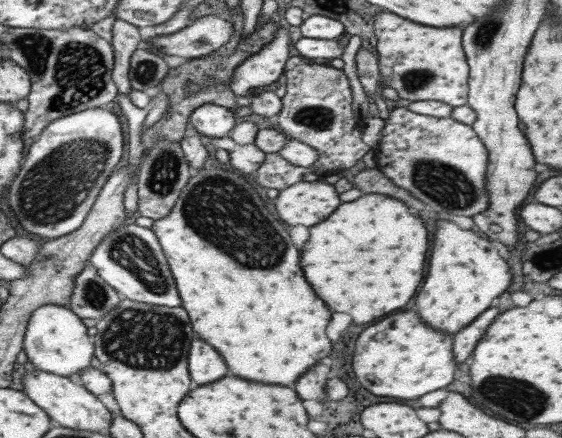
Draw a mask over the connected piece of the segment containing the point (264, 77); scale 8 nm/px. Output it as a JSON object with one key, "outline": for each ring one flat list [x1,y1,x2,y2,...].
{"outline":[[278,27,274,39,235,68,229,80,229,88,235,96,248,96,253,88,276,81,289,59,288,46,290,39,286,29]]}

